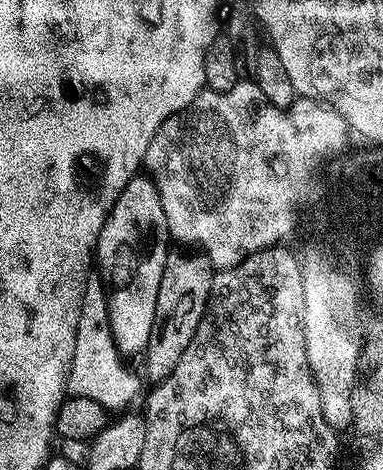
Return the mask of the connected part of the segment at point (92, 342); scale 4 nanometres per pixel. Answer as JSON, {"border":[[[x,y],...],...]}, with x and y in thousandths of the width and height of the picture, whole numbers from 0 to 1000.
{"border":[[[245,596],[227,598],[214,645],[204,649],[204,674],[193,706],[193,745],[183,757],[183,779],[172,791],[175,832],[196,847],[227,847],[266,864],[277,877],[308,872],[326,874],[326,864],[360,838],[360,804],[326,779],[324,755],[303,740],[292,698],[287,696],[287,638],[279,619],[266,617],[266,609]]]}

